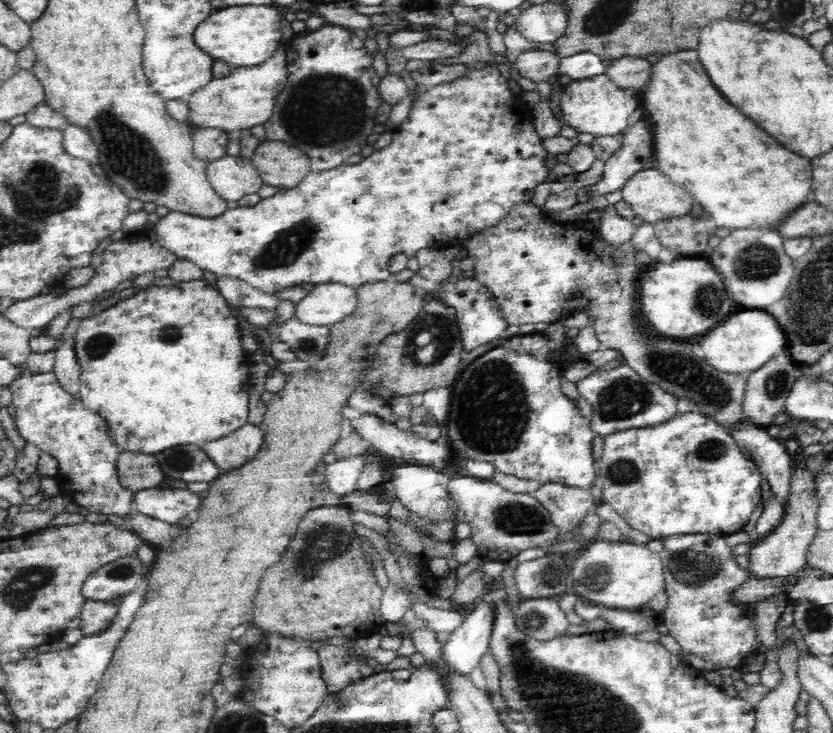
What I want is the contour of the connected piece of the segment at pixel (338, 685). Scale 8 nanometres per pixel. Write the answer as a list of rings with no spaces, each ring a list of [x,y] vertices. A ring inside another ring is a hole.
[[[322,644],[317,649],[323,678],[329,693],[337,693],[353,682],[361,680],[360,664],[352,653],[348,653],[340,645]]]

